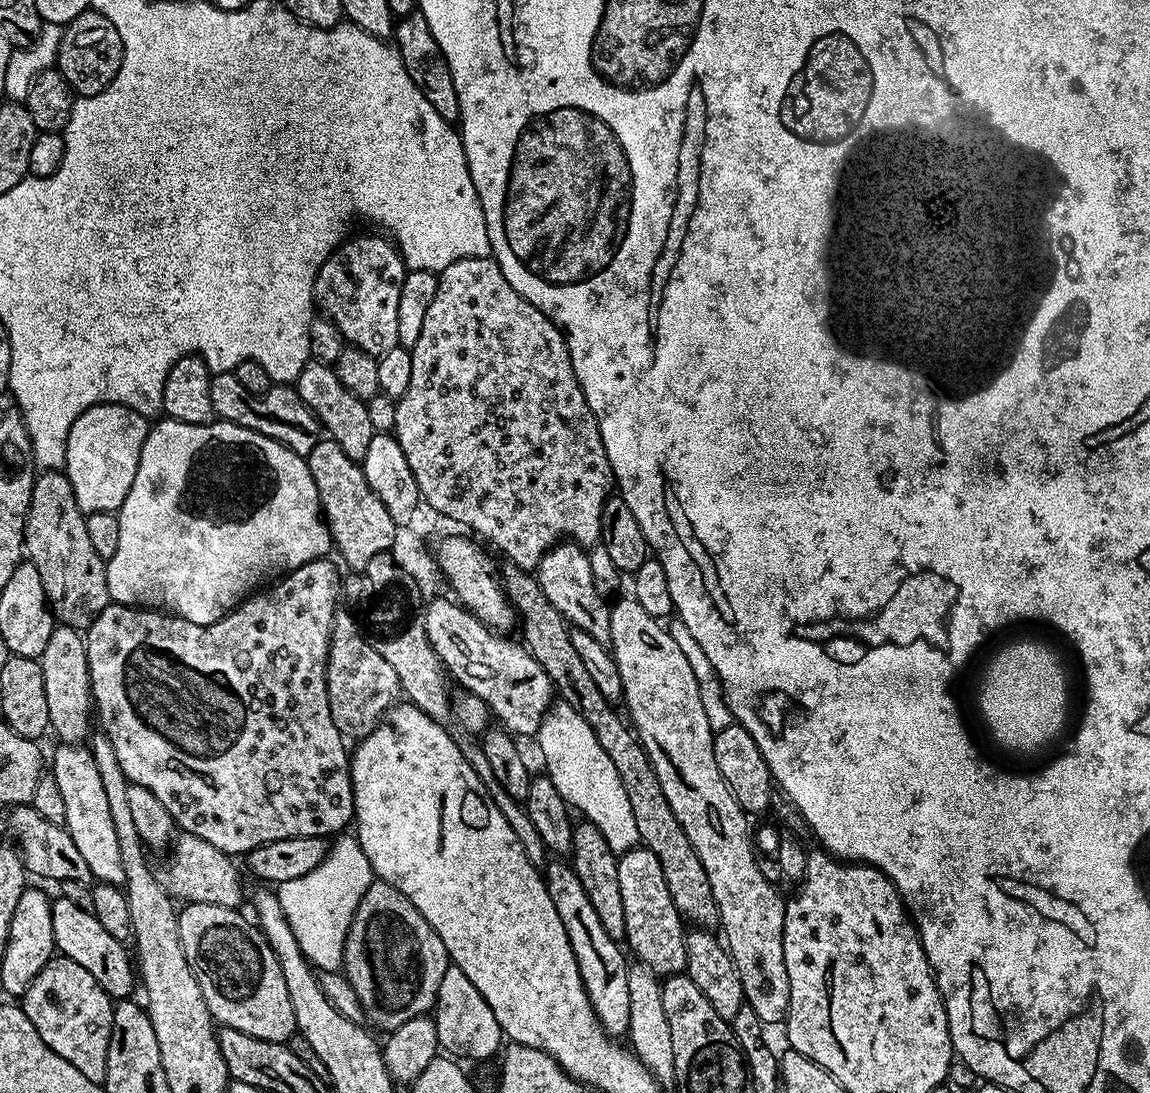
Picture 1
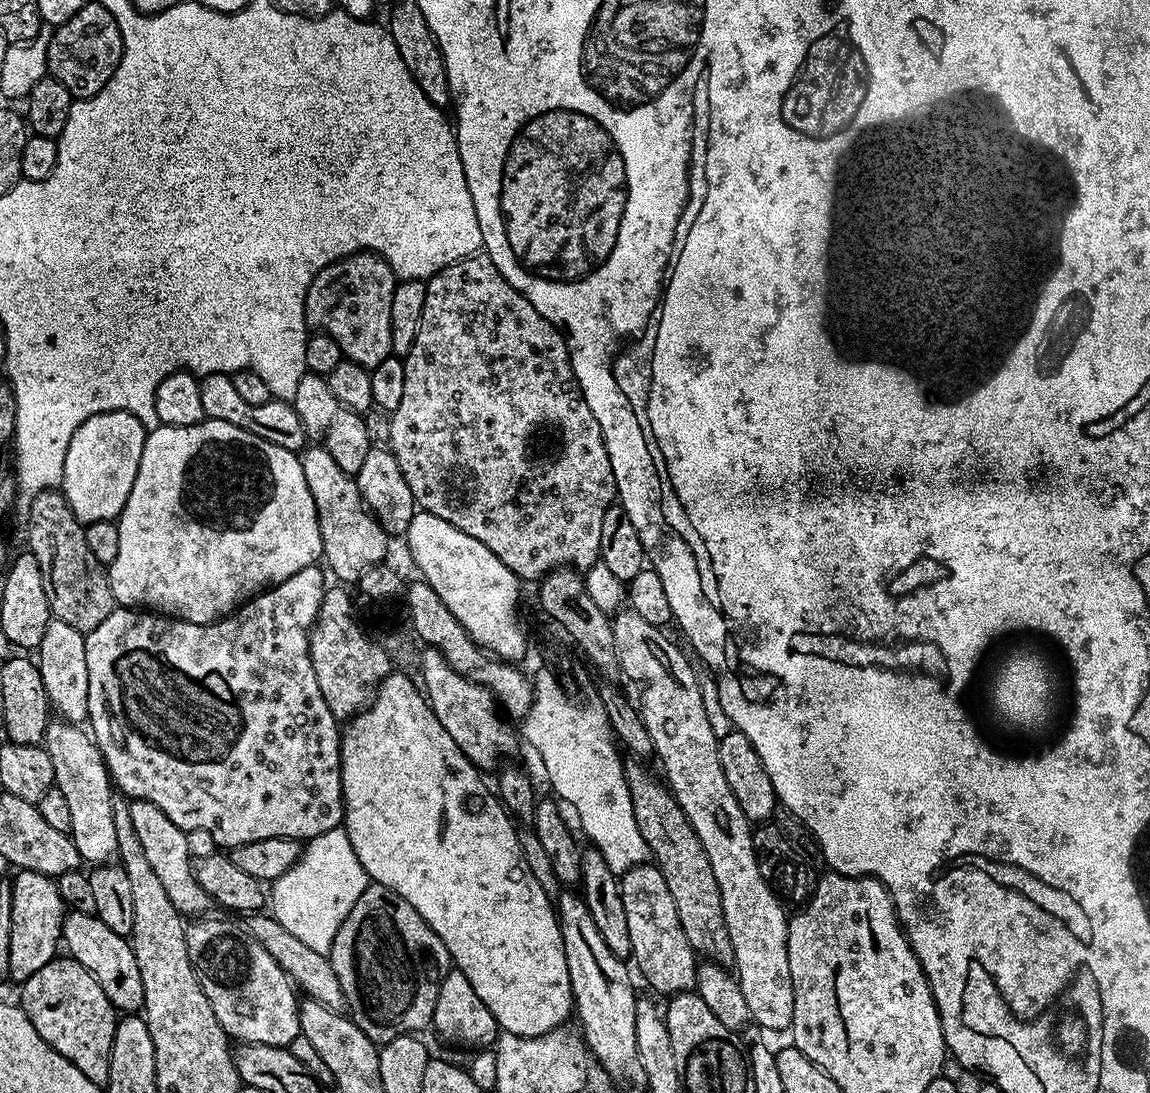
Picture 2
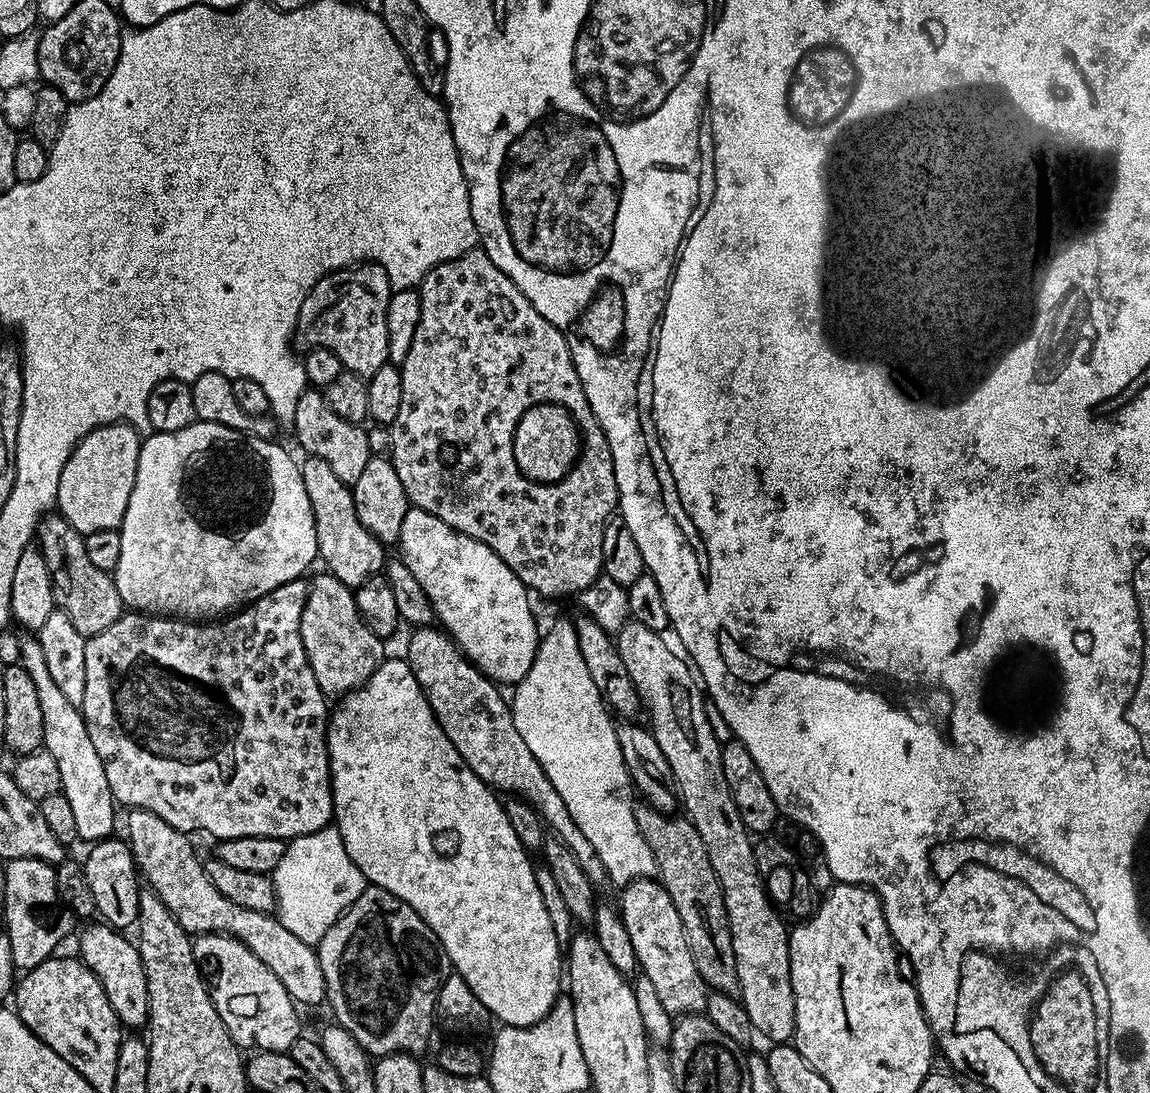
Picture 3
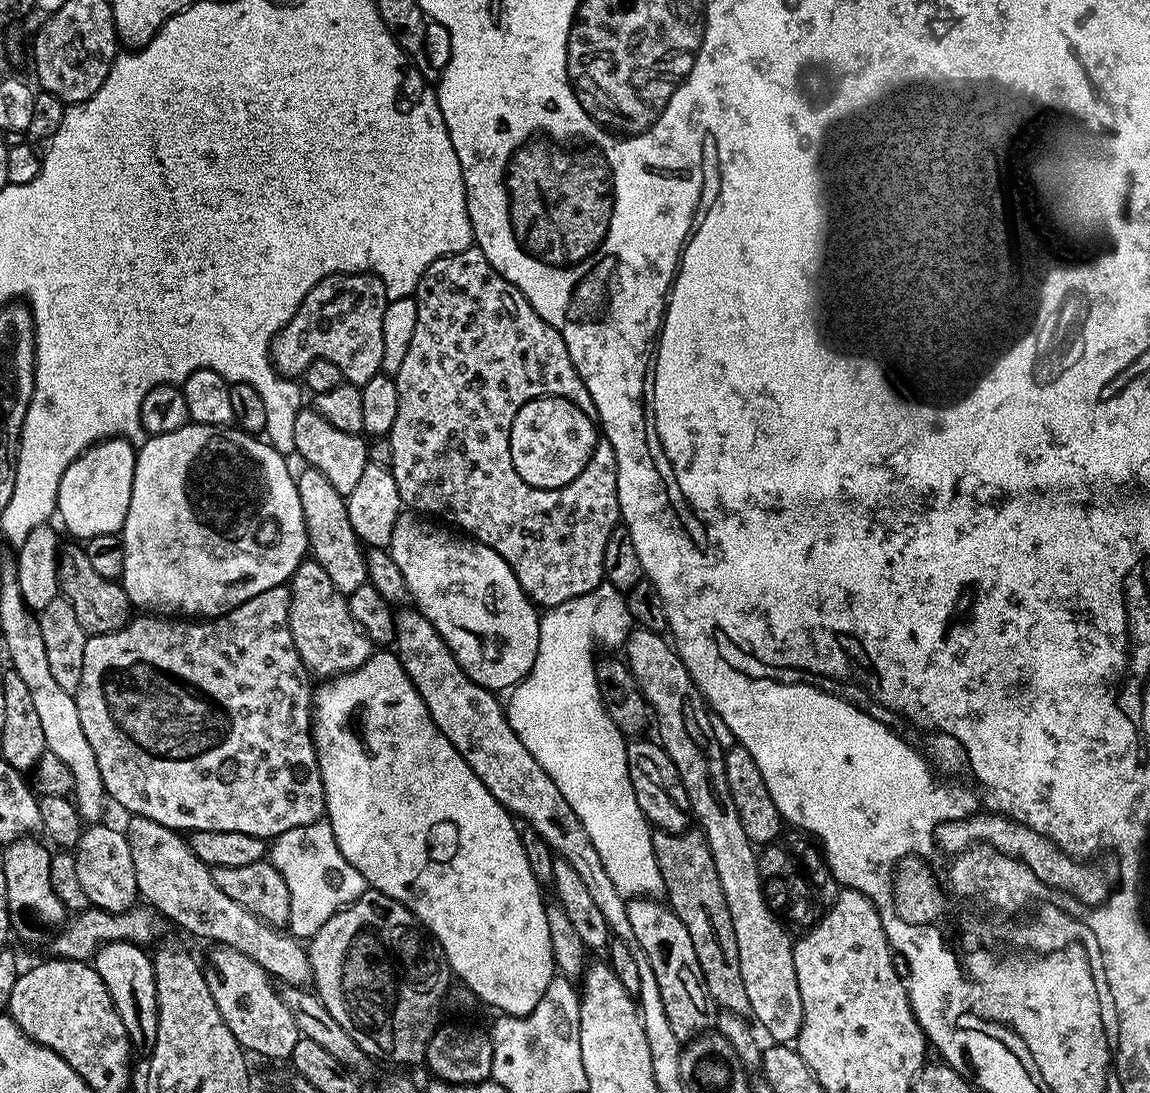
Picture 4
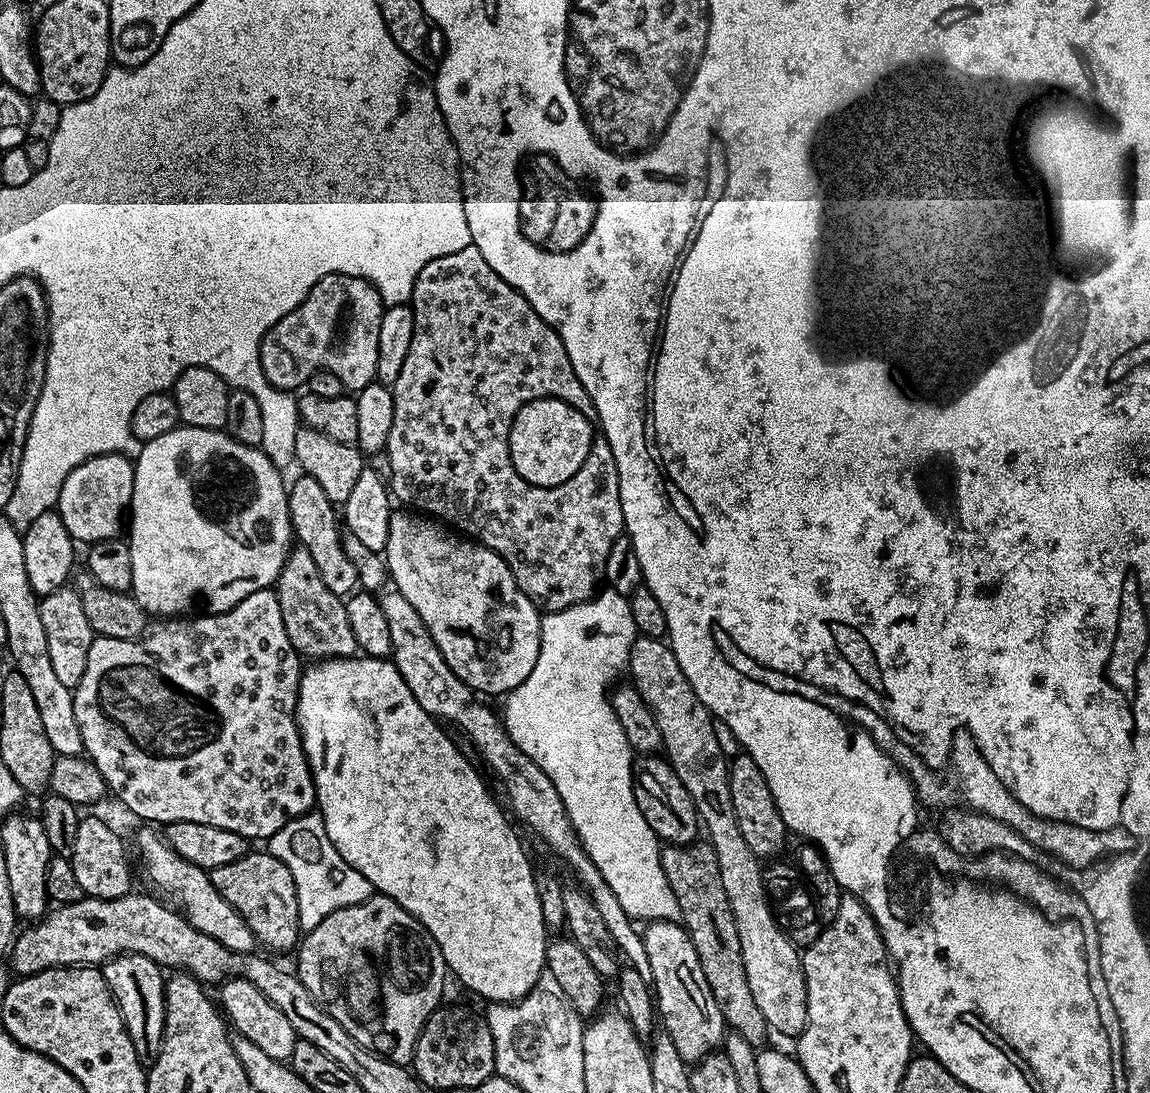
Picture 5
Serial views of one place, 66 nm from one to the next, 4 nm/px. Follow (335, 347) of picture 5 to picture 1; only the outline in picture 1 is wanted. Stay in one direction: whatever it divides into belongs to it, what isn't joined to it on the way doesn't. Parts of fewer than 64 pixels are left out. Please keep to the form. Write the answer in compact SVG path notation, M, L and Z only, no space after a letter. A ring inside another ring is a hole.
M387 235L356 236L345 239L344 243L330 254L330 258L320 267L312 287L312 295L325 317L331 320L351 347L361 348L366 354L378 357L386 350L398 347L398 294L402 294L404 281L404 258L395 243Z

